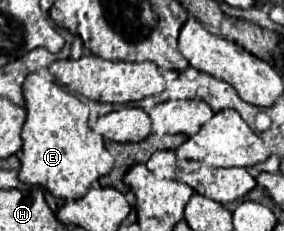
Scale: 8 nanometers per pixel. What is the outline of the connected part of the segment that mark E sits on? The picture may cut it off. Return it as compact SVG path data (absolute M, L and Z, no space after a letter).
M30 74L24 80L24 98L26 98L26 126L30 134L24 138L22 156L20 156L20 182L38 184L50 190L56 198L78 200L82 198L90 184L100 176L106 176L114 158L104 148L102 136L92 134L88 126L88 106L70 94L64 86L58 86L54 80L46 80L38 74Z

